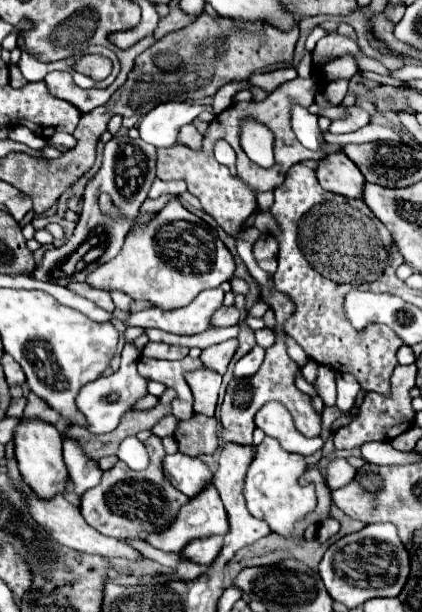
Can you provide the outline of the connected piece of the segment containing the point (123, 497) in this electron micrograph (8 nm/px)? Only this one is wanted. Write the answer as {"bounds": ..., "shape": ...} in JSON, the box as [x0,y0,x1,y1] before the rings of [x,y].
{"bounds":[82,435,188,539],"shape":[[[152,435],[144,441],[144,447],[150,455],[150,463],[144,471],[132,471],[126,463],[118,461],[112,469],[104,471],[100,485],[86,491],[86,499],[82,499],[82,517],[102,535],[114,539],[136,539],[138,531],[162,531],[174,521],[178,507],[188,503],[188,497],[172,487],[162,473],[162,459],[166,453],[160,437]]]}

